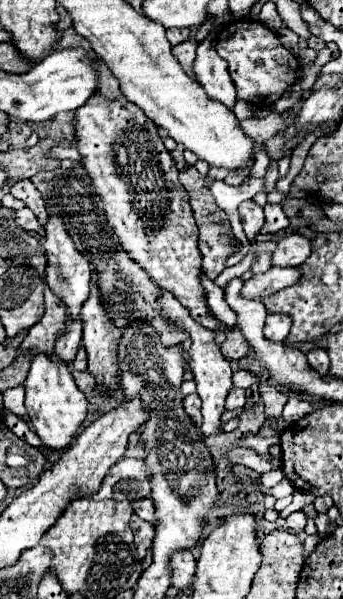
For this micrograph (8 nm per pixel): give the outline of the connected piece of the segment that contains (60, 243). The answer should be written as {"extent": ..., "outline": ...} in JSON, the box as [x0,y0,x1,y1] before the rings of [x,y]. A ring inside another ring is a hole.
{"extent":[41,212,91,318],"outline":[[[49,212],[47,224],[45,224],[45,236],[41,238],[41,246],[43,246],[43,252],[47,256],[47,284],[65,302],[69,316],[77,318],[83,302],[89,296],[91,264],[87,264],[87,258],[75,248],[71,236],[67,236],[67,228],[63,224],[63,218],[55,216],[55,212]]]}

